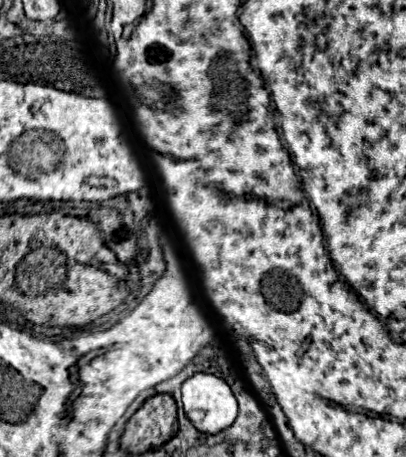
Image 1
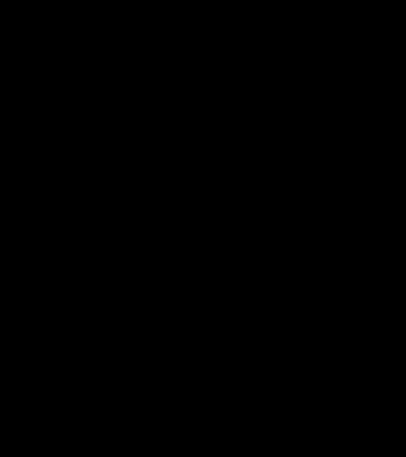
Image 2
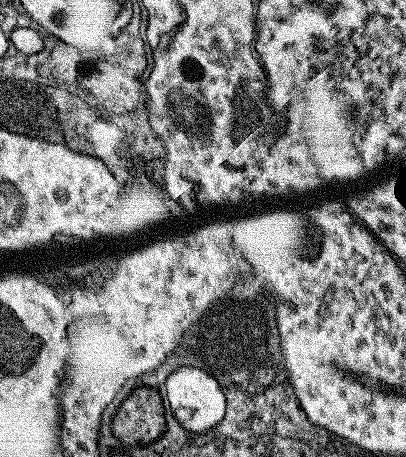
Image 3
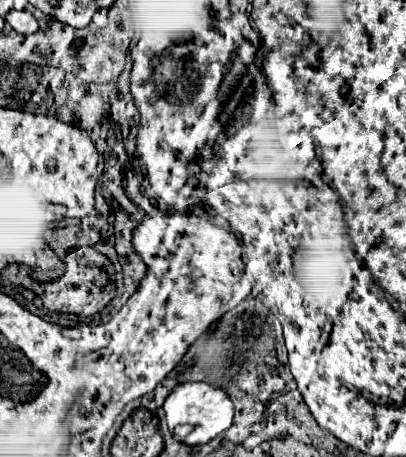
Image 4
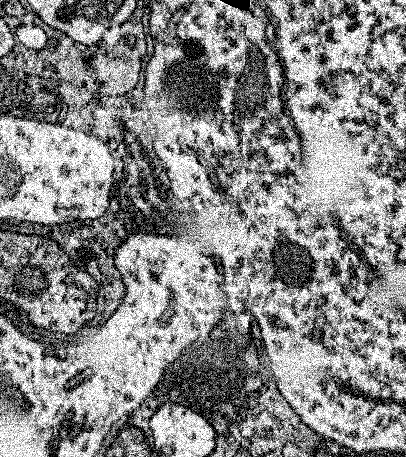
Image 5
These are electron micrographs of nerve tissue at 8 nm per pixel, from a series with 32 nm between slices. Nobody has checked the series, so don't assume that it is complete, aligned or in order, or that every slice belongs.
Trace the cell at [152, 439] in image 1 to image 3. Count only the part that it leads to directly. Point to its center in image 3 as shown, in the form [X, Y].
[144, 418]

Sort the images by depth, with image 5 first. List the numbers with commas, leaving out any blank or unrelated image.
5, 4, 3, 1

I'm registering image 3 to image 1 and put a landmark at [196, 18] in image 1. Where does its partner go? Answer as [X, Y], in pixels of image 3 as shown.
[222, 38]

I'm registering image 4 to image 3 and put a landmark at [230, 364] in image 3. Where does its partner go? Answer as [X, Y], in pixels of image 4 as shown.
[241, 373]

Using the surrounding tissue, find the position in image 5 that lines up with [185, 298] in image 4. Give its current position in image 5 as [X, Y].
[162, 323]

